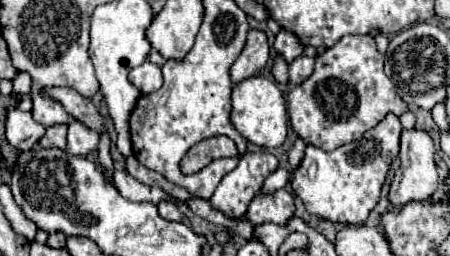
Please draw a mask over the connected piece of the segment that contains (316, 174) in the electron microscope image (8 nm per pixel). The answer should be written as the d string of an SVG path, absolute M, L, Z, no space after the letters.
M392 113L384 121L362 135L358 141L342 145L334 151L324 151L314 145L306 147L300 167L292 173L290 185L294 193L304 201L306 209L322 219L340 225L360 225L368 219L370 211L378 203L382 183L388 175L392 157L398 157L402 125Z

